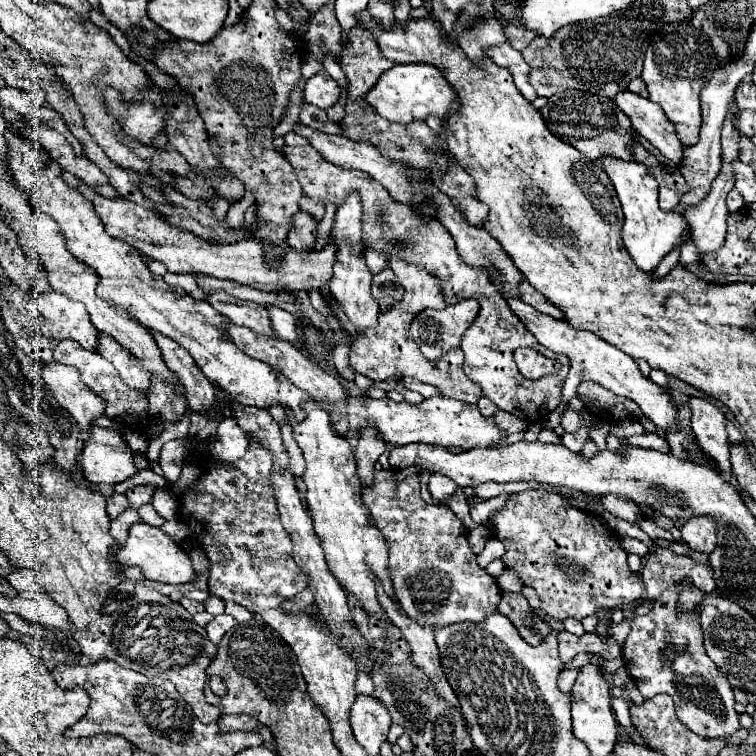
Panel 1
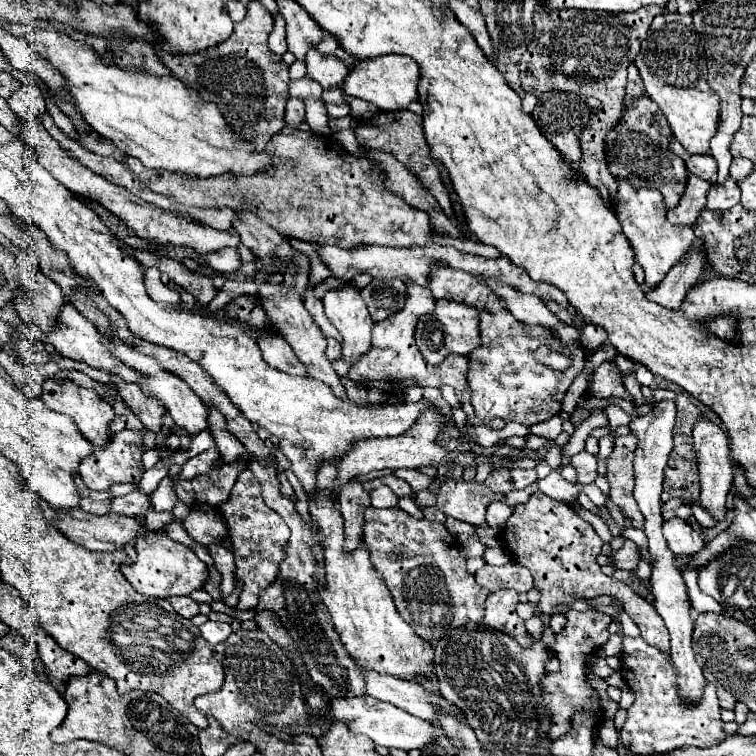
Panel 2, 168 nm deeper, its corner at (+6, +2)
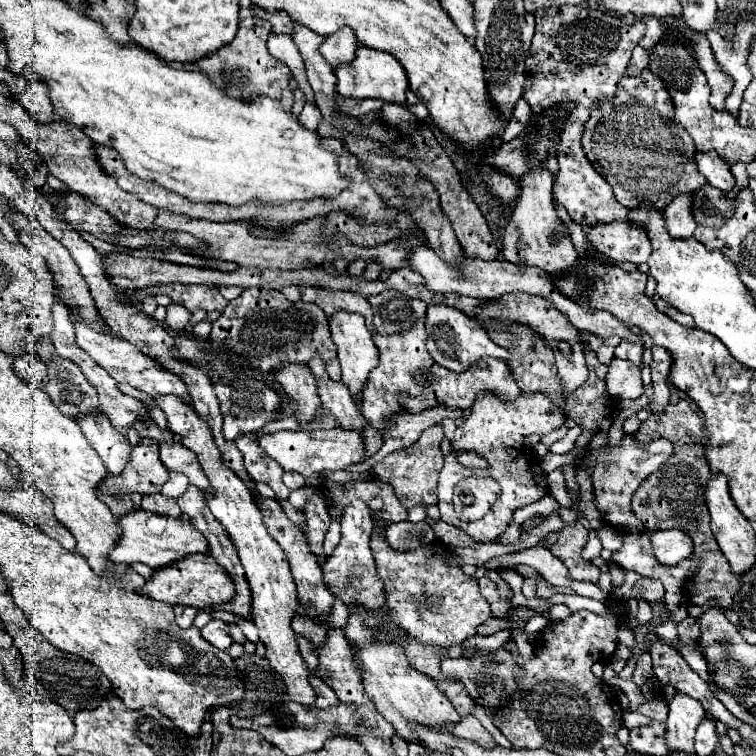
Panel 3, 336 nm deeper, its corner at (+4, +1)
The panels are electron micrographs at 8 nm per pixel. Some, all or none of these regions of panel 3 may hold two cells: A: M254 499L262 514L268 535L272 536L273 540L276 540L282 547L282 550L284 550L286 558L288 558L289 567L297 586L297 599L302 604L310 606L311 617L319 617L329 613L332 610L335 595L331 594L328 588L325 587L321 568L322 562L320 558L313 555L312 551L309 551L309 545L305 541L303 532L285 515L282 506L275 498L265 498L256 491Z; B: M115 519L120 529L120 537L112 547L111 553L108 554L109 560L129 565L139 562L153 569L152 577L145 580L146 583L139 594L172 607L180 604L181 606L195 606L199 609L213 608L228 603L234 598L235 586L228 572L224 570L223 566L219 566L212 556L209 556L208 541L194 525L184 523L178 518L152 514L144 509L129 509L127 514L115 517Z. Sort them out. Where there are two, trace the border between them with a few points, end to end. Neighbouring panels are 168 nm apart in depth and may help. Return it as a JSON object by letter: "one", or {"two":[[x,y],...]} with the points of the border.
{"A":"one","B":{"two":[[208,553],[194,552],[186,554],[165,566],[153,569]]}}

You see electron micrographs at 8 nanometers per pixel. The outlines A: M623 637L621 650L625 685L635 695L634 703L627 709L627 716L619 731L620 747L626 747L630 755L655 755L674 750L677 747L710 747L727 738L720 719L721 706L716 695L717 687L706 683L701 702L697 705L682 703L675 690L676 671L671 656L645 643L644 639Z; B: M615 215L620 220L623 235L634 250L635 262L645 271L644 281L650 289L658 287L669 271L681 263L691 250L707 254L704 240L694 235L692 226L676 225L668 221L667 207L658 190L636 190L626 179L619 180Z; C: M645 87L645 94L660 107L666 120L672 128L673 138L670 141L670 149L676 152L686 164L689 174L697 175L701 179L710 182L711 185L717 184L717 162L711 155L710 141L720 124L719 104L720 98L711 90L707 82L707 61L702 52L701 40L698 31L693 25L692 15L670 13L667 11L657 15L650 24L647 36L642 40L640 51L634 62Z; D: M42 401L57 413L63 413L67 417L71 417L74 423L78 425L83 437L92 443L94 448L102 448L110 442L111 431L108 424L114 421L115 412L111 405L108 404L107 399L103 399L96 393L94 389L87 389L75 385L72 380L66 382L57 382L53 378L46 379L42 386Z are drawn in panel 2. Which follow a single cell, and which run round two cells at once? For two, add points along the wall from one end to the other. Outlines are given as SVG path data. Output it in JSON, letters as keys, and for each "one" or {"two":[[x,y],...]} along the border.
{"A":"one","B":"one","C":{"two":[[673,138],[691,153],[710,154]]},"D":"one"}

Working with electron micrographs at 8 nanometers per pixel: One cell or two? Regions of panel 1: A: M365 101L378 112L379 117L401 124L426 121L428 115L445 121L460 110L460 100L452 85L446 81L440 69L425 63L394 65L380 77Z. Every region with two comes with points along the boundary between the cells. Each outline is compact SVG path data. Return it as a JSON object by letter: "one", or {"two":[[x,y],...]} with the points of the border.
{"A":"one"}

